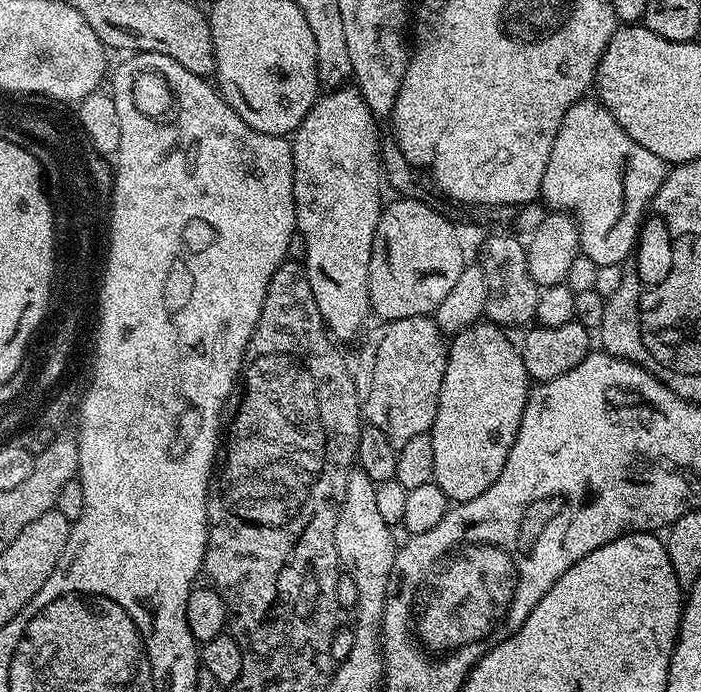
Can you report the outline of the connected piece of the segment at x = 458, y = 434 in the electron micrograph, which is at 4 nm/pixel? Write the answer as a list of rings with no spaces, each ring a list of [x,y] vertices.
[[[477,322],[457,332],[448,344],[446,374],[438,398],[438,414],[434,418],[431,438],[434,442],[434,482],[446,493],[449,501],[478,498],[502,474],[506,458],[518,438],[524,407],[530,391],[530,377],[520,357],[520,349],[507,331],[498,324]]]

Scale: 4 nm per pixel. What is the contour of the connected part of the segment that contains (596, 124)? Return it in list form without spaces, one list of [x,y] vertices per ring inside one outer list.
[[[585,98],[566,110],[566,118],[562,118],[562,126],[558,126],[558,138],[554,138],[554,150],[550,150],[550,162],[546,162],[546,174],[542,174],[539,199],[545,200],[551,211],[573,216],[580,230],[582,255],[600,268],[611,264],[623,265],[633,255],[640,238],[640,225],[649,211],[652,196],[658,194],[669,171],[669,165],[658,158],[658,154],[650,154],[646,146],[638,146],[638,142],[618,126],[614,114],[610,114],[599,99]]]

